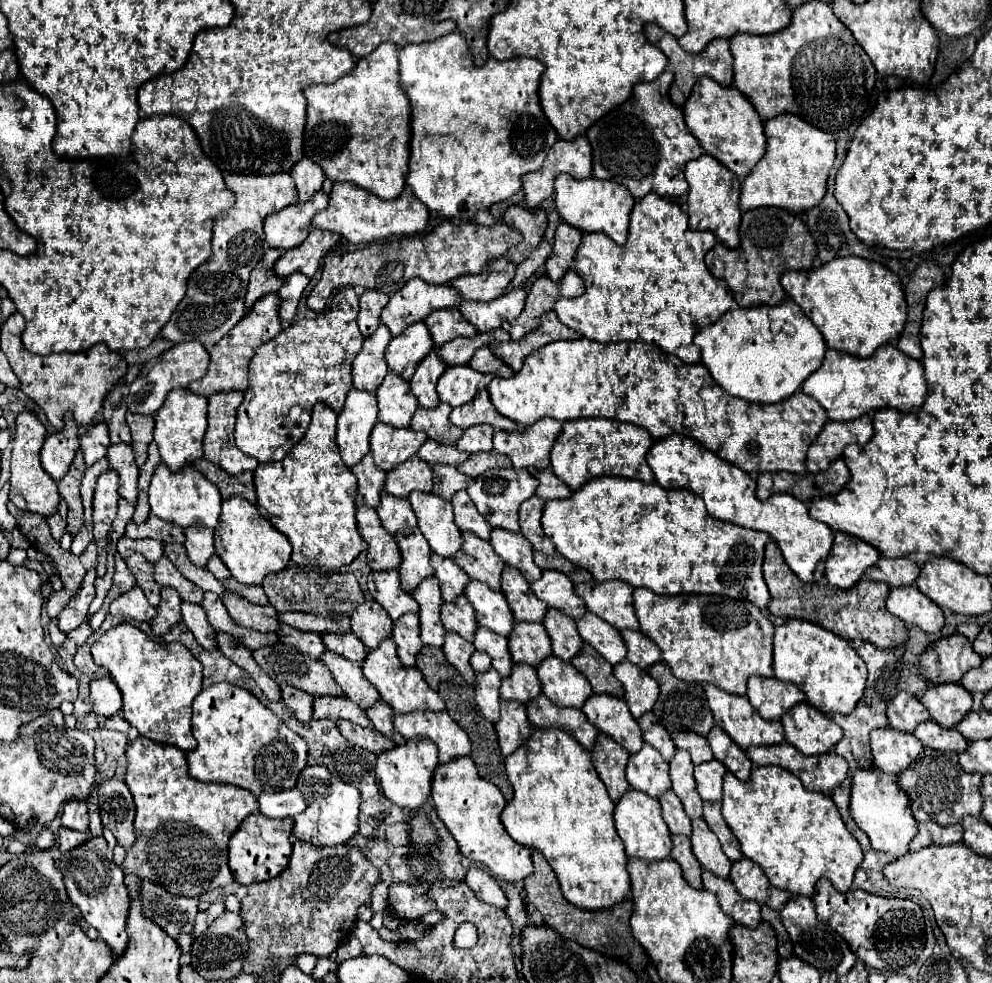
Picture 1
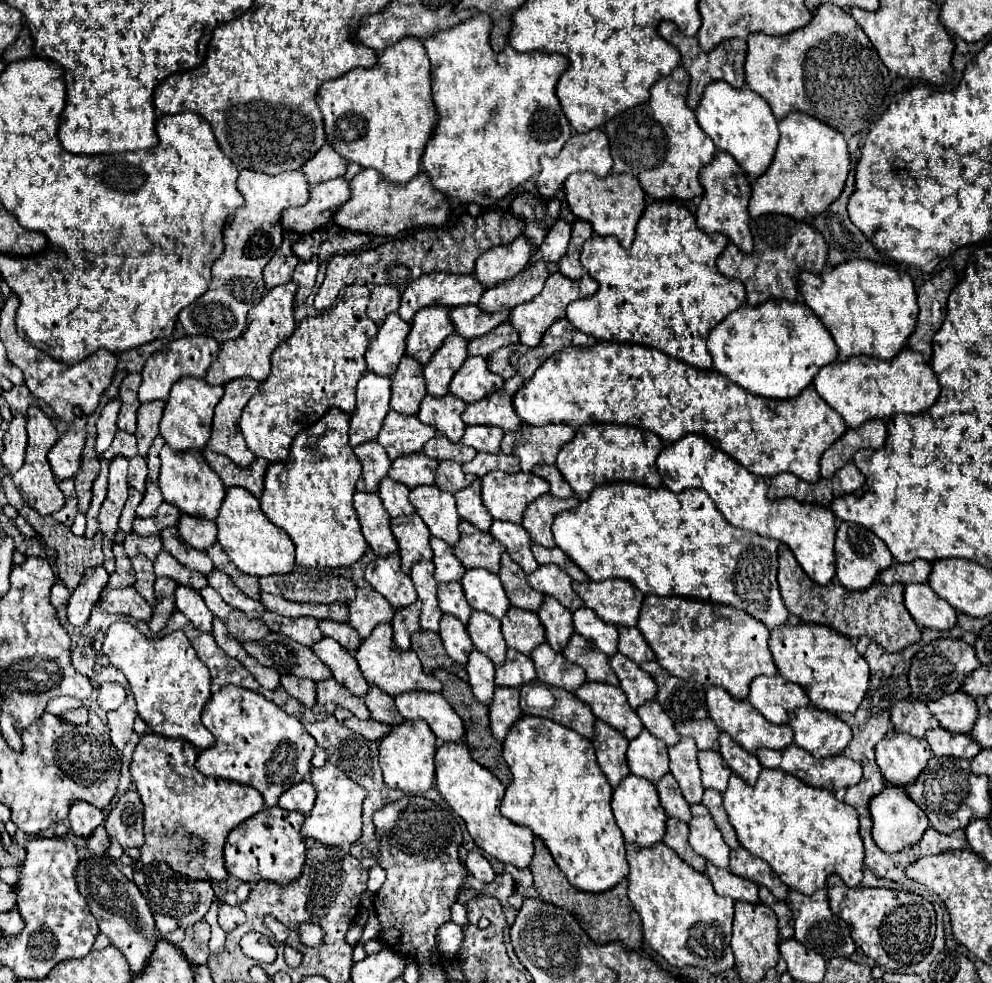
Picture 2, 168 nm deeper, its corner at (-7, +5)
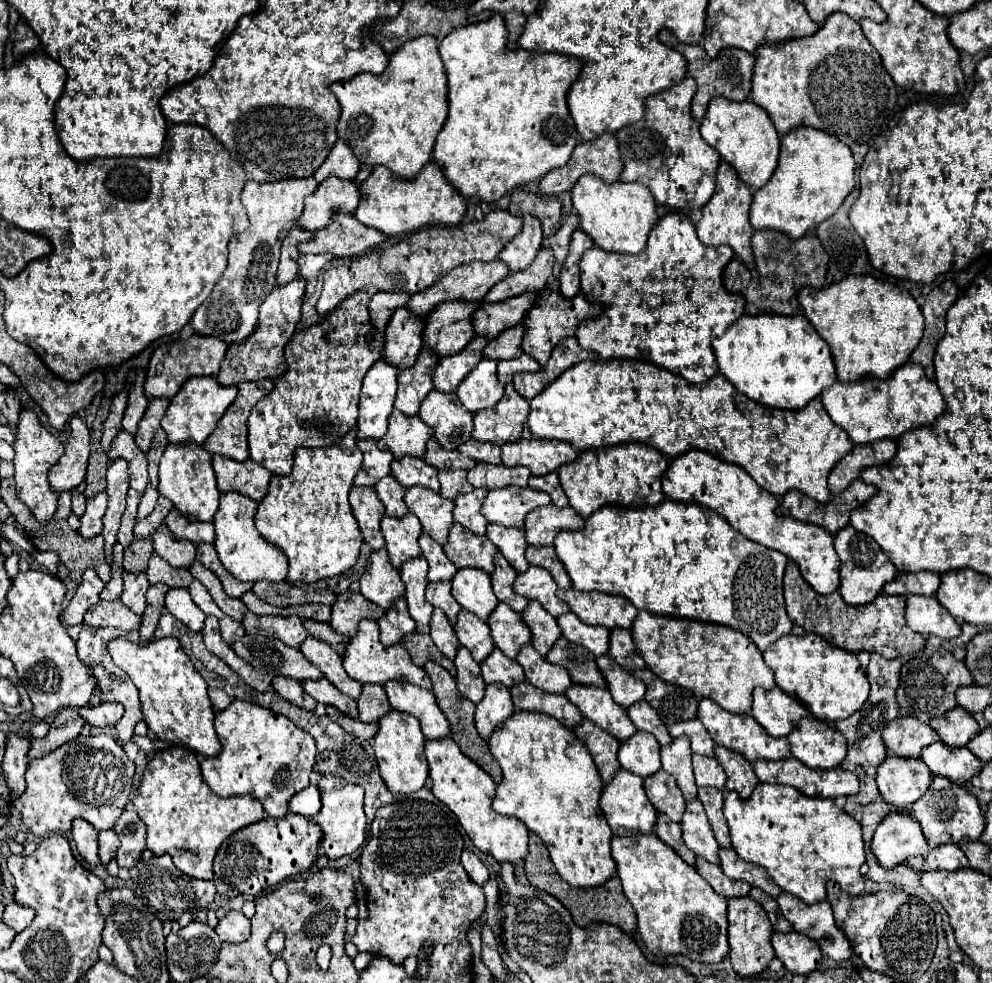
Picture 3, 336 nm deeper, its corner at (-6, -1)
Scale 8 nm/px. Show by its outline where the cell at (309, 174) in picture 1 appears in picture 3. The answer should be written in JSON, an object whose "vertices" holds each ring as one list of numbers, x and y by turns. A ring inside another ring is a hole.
{"vertices":[[338,140,336,146,332,148,330,156,326,158,326,162,316,170,314,178,316,178,316,182,322,182,330,176,354,180,358,170,360,170,360,160,354,158,354,152,350,150,350,146,346,146,346,142]]}

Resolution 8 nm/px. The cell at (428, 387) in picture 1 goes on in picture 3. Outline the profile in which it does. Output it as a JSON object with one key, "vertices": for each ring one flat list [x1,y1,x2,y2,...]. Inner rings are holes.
{"vertices":[[474,336,460,352,440,358,440,364,434,372,434,388,442,392,456,392,460,382,478,366,482,360,482,348,488,344,488,338]]}

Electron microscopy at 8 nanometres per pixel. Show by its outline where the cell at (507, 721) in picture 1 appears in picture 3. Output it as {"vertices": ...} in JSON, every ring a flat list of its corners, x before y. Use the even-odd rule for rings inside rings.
{"vertices":[[500,682,496,684,488,684,484,690,484,698,476,704,476,730,482,738,490,738,490,734,494,732,494,728,510,718,510,714,514,714,514,704,510,698,510,690,506,686,502,686]]}

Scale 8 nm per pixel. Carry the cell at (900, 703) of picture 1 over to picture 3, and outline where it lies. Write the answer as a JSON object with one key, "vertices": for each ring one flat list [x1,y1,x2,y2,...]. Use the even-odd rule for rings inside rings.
{"vertices":[[896,718,882,730,882,742,888,752,902,758,920,758,922,748,938,742,938,734,916,718]]}

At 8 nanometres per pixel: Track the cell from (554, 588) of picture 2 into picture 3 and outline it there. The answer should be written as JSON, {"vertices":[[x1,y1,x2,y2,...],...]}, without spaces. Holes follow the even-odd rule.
{"vertices":[[530,566,524,574,518,574,518,578,514,580,514,592,528,600,538,600,542,608,548,610,554,618,568,612,566,604,556,596,554,578,540,566]]}

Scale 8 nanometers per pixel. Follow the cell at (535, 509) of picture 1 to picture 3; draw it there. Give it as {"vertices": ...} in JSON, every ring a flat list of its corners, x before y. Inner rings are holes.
{"vertices":[[552,504,532,510,524,522,526,540,532,546,552,546,558,532,582,530,582,528,584,528,584,518,578,516,570,506,558,508]]}

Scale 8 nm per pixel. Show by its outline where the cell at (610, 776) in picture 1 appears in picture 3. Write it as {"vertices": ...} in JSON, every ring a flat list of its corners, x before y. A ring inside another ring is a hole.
{"vertices":[[586,718,578,726,574,726,572,732,588,748,588,752,600,772,602,782,608,782,610,778,614,778,614,774,620,770,620,764,616,758,620,742,614,736,606,734,606,730,602,730,600,726,596,726,594,722,590,722]]}

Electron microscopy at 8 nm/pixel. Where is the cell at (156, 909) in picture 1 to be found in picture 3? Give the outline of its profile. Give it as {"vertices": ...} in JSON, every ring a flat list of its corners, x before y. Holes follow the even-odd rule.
{"vertices":[[154,856,148,862,138,862,134,868,130,868,130,876,134,882,136,898,162,922,176,920,184,926,194,920,194,914,200,908,204,908,206,904,212,904,216,896,214,882,186,876,172,864,170,856]]}

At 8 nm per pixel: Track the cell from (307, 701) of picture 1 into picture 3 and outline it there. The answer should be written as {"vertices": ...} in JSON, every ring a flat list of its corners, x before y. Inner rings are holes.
{"vertices":[[274,676,272,678,272,688,282,698,286,698,288,702,292,702,298,708,304,708,304,710,314,710,316,708,316,702,302,690,302,684,298,680,290,680,290,678,284,678,284,676]]}

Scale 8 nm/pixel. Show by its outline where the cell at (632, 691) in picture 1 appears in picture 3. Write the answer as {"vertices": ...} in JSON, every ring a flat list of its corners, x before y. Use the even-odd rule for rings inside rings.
{"vertices":[[608,654,598,656,596,664,606,680,606,688,610,690,616,704,628,708,634,702,642,700,642,694,646,692,646,686,640,678,634,678,630,672,620,668]]}

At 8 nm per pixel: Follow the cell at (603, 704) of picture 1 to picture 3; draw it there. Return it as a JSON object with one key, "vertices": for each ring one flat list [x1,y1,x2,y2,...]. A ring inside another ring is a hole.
{"vertices":[[572,684,566,690,566,698,574,706,578,706,578,710,588,720,592,720,594,724,598,724,602,730,616,736,618,740,626,740,636,732,626,710,612,700,612,696,606,688]]}

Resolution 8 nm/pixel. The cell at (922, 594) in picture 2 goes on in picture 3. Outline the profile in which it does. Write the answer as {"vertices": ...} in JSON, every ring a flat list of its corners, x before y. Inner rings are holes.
{"vertices":[[908,596,906,622,924,638,934,634,942,640,952,640,962,634,960,624,948,614,946,608,942,608,934,596]]}

